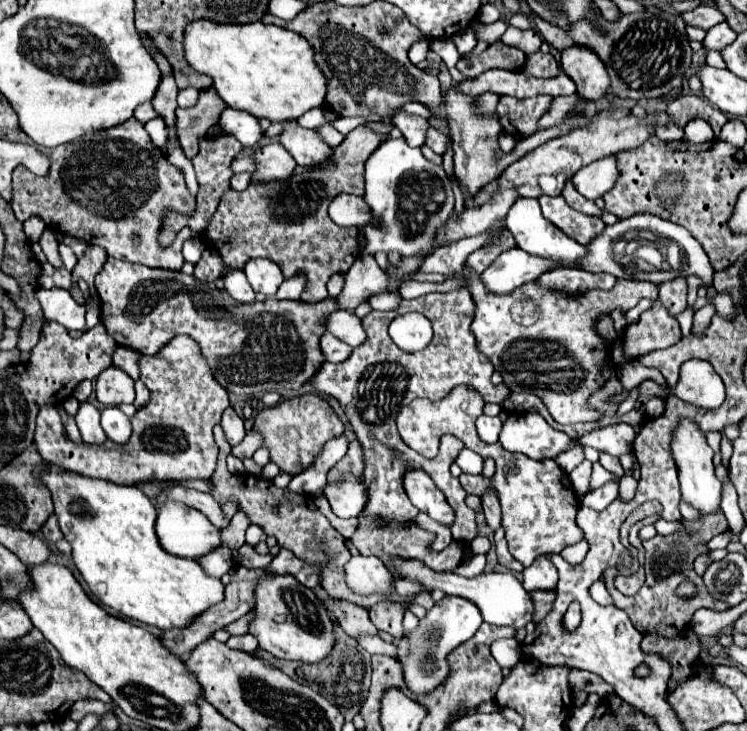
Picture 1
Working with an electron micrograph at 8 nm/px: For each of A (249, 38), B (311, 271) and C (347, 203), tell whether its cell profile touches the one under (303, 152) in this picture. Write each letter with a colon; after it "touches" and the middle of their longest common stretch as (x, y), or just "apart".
A: touches (289, 118)
B: touches (317, 164)
C: apart

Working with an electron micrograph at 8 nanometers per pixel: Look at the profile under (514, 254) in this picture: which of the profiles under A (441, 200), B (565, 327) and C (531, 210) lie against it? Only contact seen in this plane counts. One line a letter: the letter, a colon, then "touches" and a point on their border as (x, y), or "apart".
A: apart
B: touches (501, 294)
C: touches (537, 256)

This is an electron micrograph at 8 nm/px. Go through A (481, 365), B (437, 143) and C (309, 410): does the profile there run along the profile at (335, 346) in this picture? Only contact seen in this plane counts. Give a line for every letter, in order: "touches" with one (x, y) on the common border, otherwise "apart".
A: touches (340, 361)
B: apart
C: apart

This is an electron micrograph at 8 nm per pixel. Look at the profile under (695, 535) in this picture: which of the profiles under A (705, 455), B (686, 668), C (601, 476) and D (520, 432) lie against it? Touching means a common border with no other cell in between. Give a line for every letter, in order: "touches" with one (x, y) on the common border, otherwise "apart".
A: touches (710, 513)
B: touches (665, 636)
C: apart
D: apart

